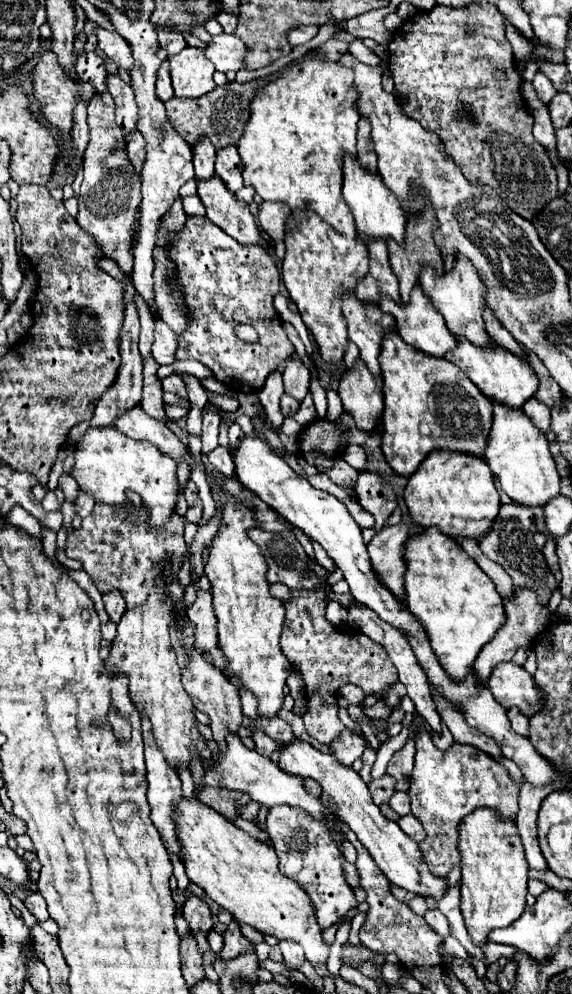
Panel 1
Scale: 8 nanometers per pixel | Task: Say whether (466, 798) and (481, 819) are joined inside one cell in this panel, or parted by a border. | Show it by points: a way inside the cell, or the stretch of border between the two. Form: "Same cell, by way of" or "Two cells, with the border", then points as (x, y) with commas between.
Two cells, with the border (461, 869), (462, 859), (458, 850), (458, 828), (460, 822), (466, 816), (475, 812), (478, 808), (486, 807), (494, 809), (502, 820), (514, 821)

